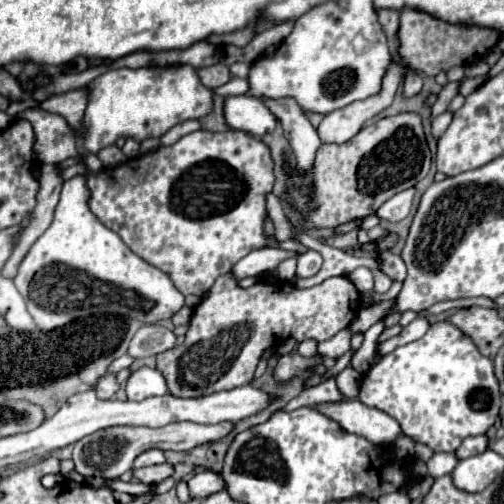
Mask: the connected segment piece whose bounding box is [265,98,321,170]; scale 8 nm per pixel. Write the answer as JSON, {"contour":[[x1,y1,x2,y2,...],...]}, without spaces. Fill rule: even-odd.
{"contour":[[293,98,265,100,265,104,275,114,275,118,281,122,285,136,295,152,297,168,309,170,315,160,315,152,321,146,321,140,317,136,317,130,307,120,303,108]]}

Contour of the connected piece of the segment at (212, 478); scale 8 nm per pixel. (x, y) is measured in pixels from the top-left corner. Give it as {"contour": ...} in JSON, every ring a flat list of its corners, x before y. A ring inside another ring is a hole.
{"contour":[[203,470,203,472,197,472,191,480,189,480,189,490,191,490,191,496,195,500,203,500,215,492,221,492,225,490,225,480,219,472,211,472,211,470]]}

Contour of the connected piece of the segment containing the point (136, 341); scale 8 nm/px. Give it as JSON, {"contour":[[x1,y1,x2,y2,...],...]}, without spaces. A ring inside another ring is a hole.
{"contour":[[149,324,149,326,143,326,133,336,127,354,131,354,133,358,147,358,173,348,173,344,175,344,175,334,171,330,159,324]]}

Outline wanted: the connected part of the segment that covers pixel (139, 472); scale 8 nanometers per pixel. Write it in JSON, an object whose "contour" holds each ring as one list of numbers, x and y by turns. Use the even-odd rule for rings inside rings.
{"contour":[[159,464,159,466,149,466,149,468,135,468,133,470,133,478,145,482,145,484,157,484,163,478,173,474,173,466,171,464]]}

